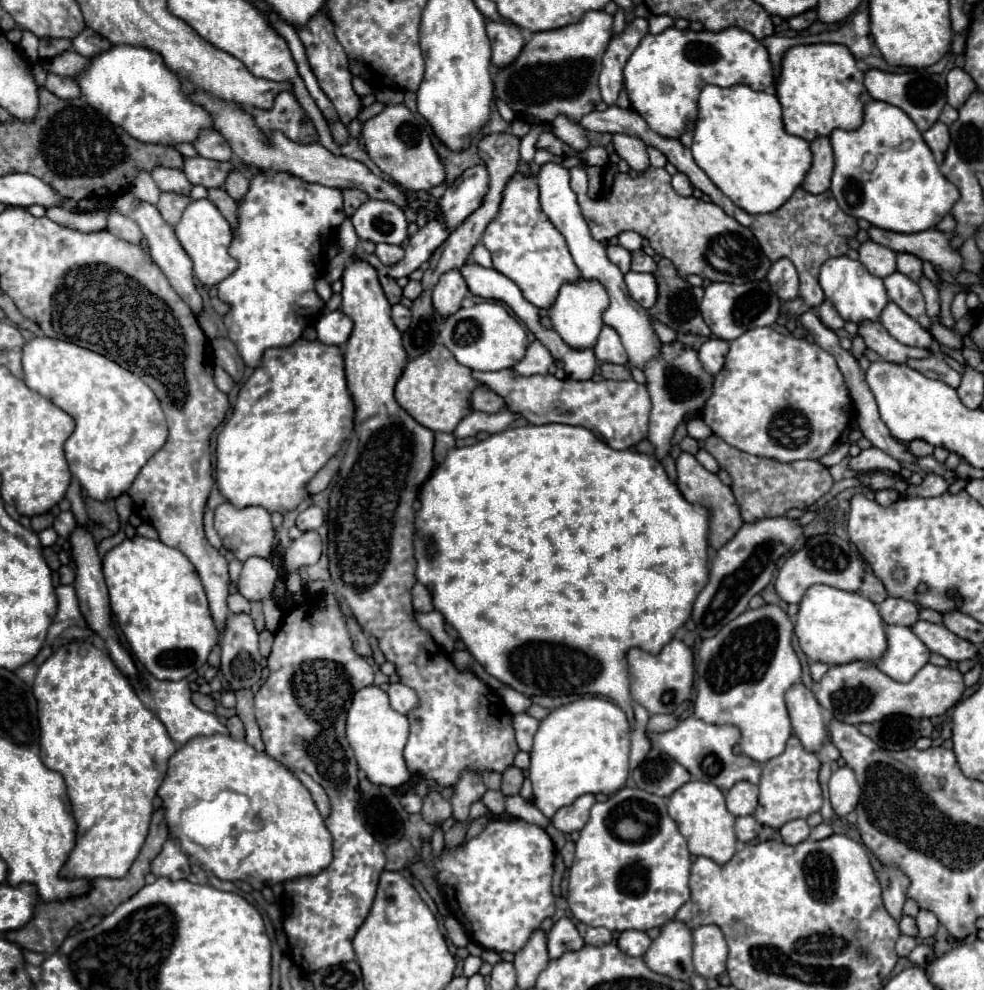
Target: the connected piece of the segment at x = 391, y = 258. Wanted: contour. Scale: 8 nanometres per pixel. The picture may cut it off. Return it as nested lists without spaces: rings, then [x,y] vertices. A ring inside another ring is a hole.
[[[380,243],[380,245],[376,245],[376,255],[384,265],[394,265],[404,257],[404,249],[398,247],[398,245]]]

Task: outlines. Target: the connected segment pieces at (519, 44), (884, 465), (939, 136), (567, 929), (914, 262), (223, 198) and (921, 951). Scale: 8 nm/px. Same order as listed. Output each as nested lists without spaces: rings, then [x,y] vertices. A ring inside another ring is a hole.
[[[488,21],[486,33],[492,43],[492,63],[496,67],[510,65],[524,47],[522,29],[506,21]]]
[[[870,447],[870,449],[864,449],[858,457],[850,459],[850,469],[864,471],[864,473],[874,473],[874,471],[900,473],[900,461],[896,461],[882,449]]]
[[[938,121],[932,129],[928,129],[924,133],[924,141],[930,147],[936,163],[942,163],[944,161],[944,155],[946,155],[946,149],[950,145],[950,131],[948,131],[948,127]]]
[[[568,917],[558,919],[548,933],[550,959],[556,959],[566,951],[578,951],[578,949],[582,949],[582,945],[584,945],[584,941]]]
[[[898,253],[898,271],[918,283],[920,277],[922,277],[922,261],[914,255]]]
[[[210,189],[208,191],[208,199],[220,209],[220,213],[224,215],[224,219],[230,223],[232,229],[238,227],[238,203],[224,191],[224,189]]]
[[[920,944],[908,955],[908,959],[914,961],[914,963],[918,963],[918,965],[924,965],[924,961],[926,961],[926,957],[928,957],[930,953],[932,953],[932,947]],[[916,955],[918,955],[918,957],[916,957]]]

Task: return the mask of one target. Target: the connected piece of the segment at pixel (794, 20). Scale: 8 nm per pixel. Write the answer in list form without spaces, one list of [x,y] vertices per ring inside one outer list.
[[[812,9],[812,11],[806,11],[806,13],[802,13],[802,15],[790,17],[790,19],[788,19],[788,25],[790,25],[790,29],[794,29],[794,31],[802,31],[802,29],[808,29],[808,27],[814,23],[814,19],[816,19],[816,11]]]

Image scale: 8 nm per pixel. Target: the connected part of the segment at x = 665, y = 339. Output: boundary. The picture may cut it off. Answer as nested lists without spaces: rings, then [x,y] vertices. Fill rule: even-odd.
[[[652,321],[652,327],[654,327],[654,331],[662,343],[670,343],[676,339],[676,333],[668,325],[662,325],[660,321]]]

